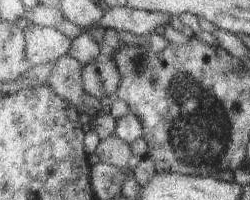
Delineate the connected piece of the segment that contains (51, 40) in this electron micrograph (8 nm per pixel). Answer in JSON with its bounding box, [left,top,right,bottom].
[24,25,74,65]

